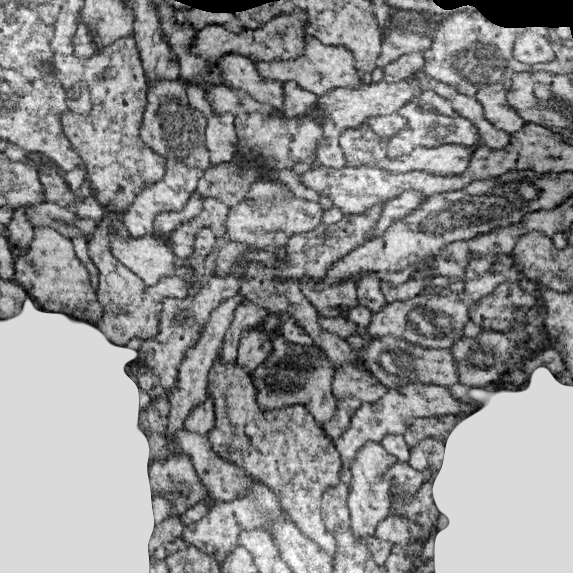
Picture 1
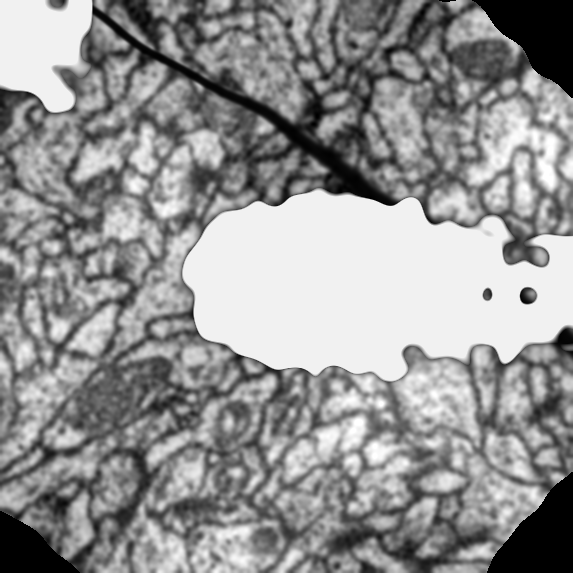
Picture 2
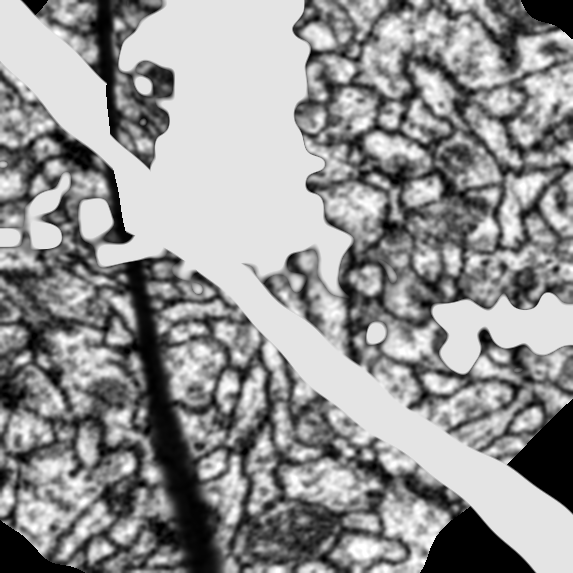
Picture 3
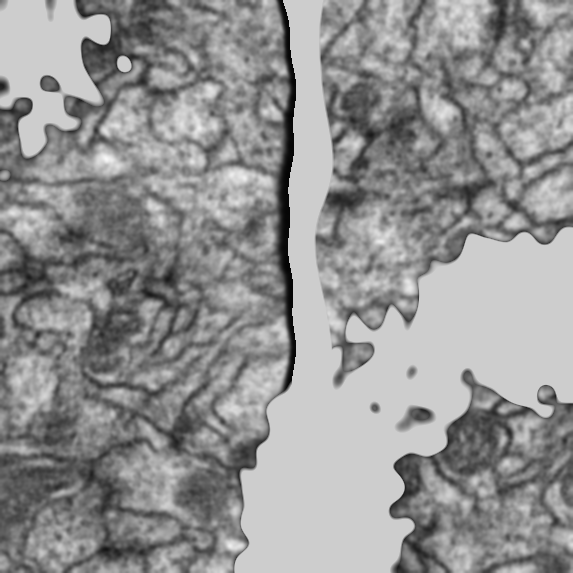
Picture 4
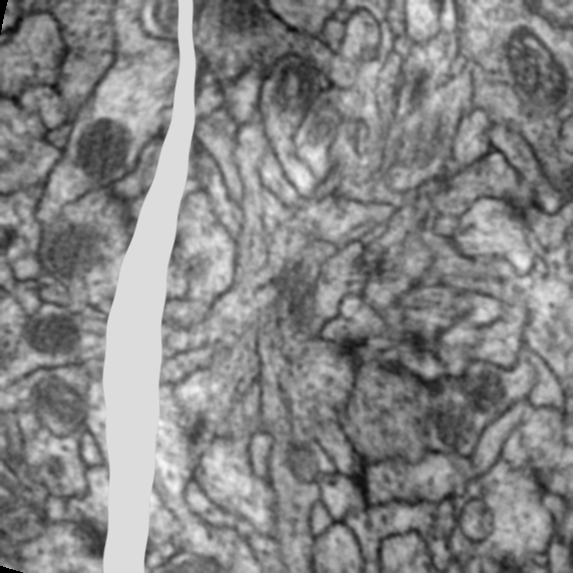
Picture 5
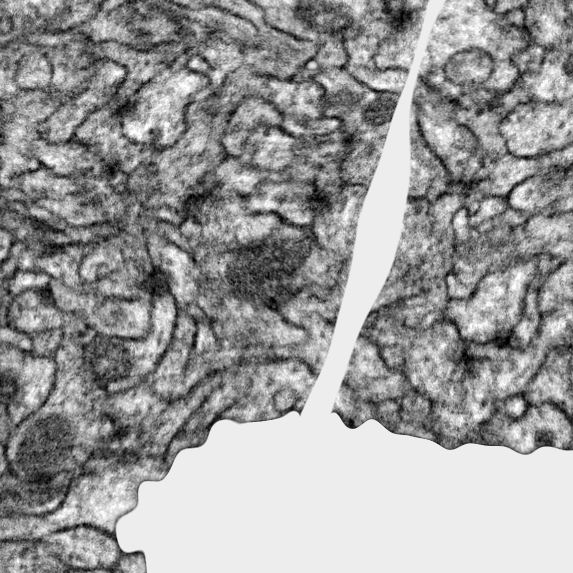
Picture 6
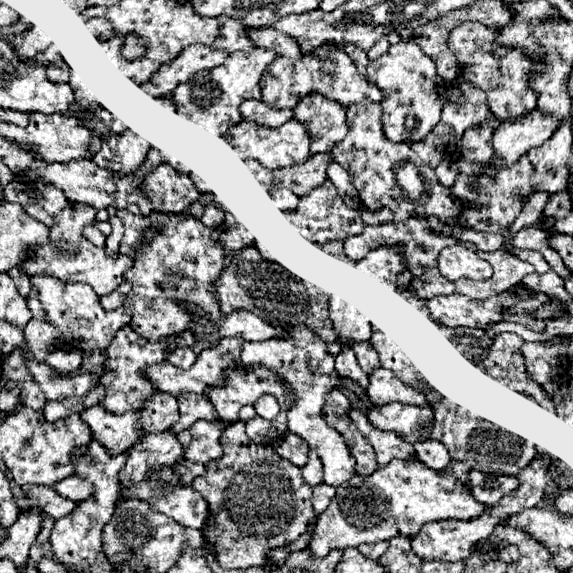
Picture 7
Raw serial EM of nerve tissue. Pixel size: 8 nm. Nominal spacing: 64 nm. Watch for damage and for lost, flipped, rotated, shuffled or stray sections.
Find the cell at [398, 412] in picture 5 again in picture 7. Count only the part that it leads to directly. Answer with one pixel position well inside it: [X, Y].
[164, 190]

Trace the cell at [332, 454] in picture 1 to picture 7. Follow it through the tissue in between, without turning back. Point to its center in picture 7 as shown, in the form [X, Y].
[257, 501]

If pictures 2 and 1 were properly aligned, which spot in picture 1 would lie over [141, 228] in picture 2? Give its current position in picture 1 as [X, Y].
[330, 136]

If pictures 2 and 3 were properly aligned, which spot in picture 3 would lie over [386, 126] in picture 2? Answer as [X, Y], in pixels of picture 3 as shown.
[466, 390]

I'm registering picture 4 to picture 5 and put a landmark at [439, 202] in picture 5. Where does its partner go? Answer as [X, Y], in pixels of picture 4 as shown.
[172, 175]

